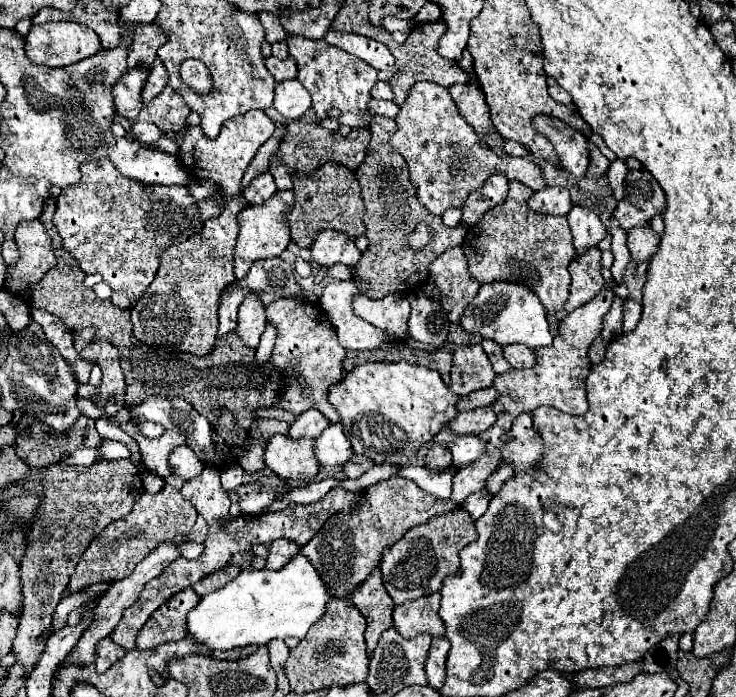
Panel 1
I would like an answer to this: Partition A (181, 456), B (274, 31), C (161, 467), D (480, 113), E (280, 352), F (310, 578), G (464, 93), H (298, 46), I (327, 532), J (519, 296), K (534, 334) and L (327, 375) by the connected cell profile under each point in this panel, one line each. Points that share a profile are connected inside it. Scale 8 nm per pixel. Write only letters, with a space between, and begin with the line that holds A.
A
B
C
D G
E L
F
H
I
J K

